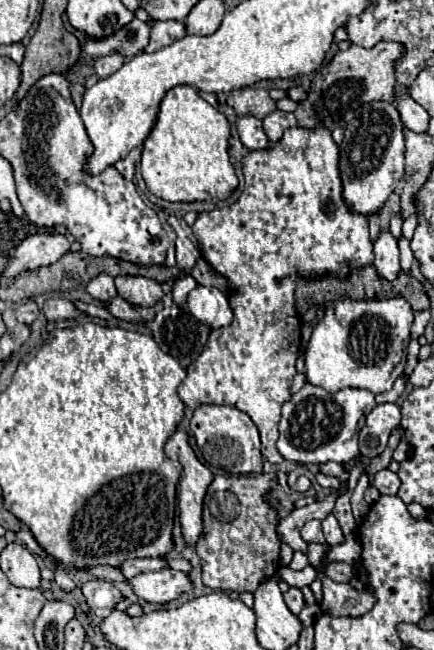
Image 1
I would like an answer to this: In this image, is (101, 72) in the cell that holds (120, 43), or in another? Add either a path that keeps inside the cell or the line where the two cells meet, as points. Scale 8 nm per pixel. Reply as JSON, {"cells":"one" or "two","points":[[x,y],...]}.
{"cells":"two","points":[[95,59],[101,58],[102,56],[107,56],[108,54],[116,53],[125,56],[126,60]]}

